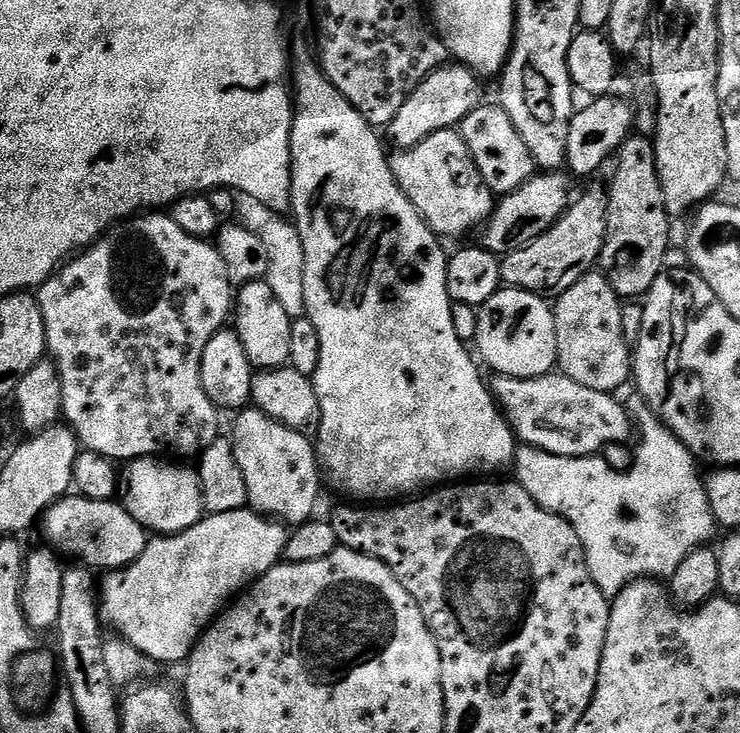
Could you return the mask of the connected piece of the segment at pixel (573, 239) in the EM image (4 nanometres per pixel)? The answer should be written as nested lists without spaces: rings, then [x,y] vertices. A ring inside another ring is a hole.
[[[603,187],[588,188],[573,199],[568,209],[534,242],[510,252],[500,261],[500,279],[509,288],[521,288],[536,296],[555,298],[562,295],[578,278],[597,267],[602,246],[606,242],[608,193]]]

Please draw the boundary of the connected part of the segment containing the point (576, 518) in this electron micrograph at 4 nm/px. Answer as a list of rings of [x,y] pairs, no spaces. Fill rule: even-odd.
[[[632,394],[626,400],[626,407],[638,433],[638,440],[640,436],[640,445],[635,445],[632,466],[623,474],[618,474],[607,466],[583,468],[579,459],[551,456],[548,452],[527,446],[517,447],[514,461],[515,483],[523,486],[526,494],[530,494],[530,498],[534,498],[538,506],[558,514],[566,522],[570,522],[570,526],[574,526],[584,547],[584,557],[590,574],[598,590],[602,590],[602,594],[609,598],[615,598],[626,585],[633,584],[635,580],[671,577],[672,571],[680,565],[682,558],[686,558],[686,554],[696,548],[705,547],[712,531],[717,531],[718,528],[710,510],[708,489],[702,476],[700,480],[700,472],[696,469],[696,457],[649,410],[648,403],[640,395]]]

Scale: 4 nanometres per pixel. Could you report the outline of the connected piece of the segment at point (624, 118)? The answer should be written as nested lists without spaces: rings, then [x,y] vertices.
[[[609,94],[589,99],[584,109],[577,111],[570,122],[570,134],[566,141],[564,159],[573,177],[592,176],[604,163],[615,157],[620,147],[633,135],[636,128],[636,111],[623,96]]]

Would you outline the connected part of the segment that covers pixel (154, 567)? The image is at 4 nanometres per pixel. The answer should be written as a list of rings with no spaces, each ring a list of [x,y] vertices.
[[[243,507],[233,512],[205,515],[184,532],[157,535],[149,539],[146,550],[134,563],[105,575],[108,577],[105,578],[104,585],[101,588],[99,585],[98,588],[101,621],[107,627],[109,624],[117,637],[136,647],[157,665],[187,661],[198,637],[220,615],[225,605],[281,563],[288,534],[289,529],[283,523]]]

